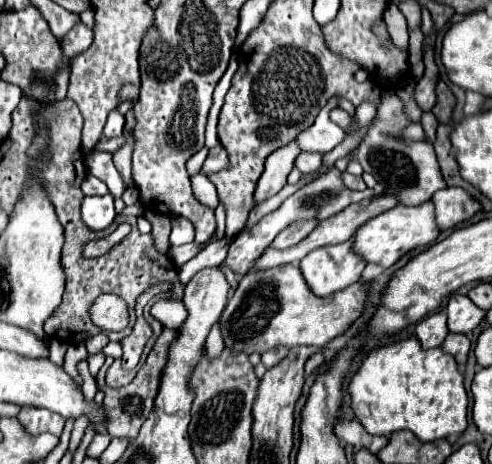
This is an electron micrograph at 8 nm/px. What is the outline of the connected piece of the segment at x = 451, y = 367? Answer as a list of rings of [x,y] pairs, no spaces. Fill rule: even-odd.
[[[417,337],[401,339],[391,345],[373,349],[361,363],[359,371],[353,375],[349,383],[351,393],[351,407],[355,417],[363,423],[363,427],[371,435],[385,435],[389,437],[395,431],[407,429],[417,435],[423,443],[445,439],[455,433],[463,433],[467,427],[467,391],[463,385],[463,375],[457,369],[457,361],[443,353],[441,349],[421,349]]]

